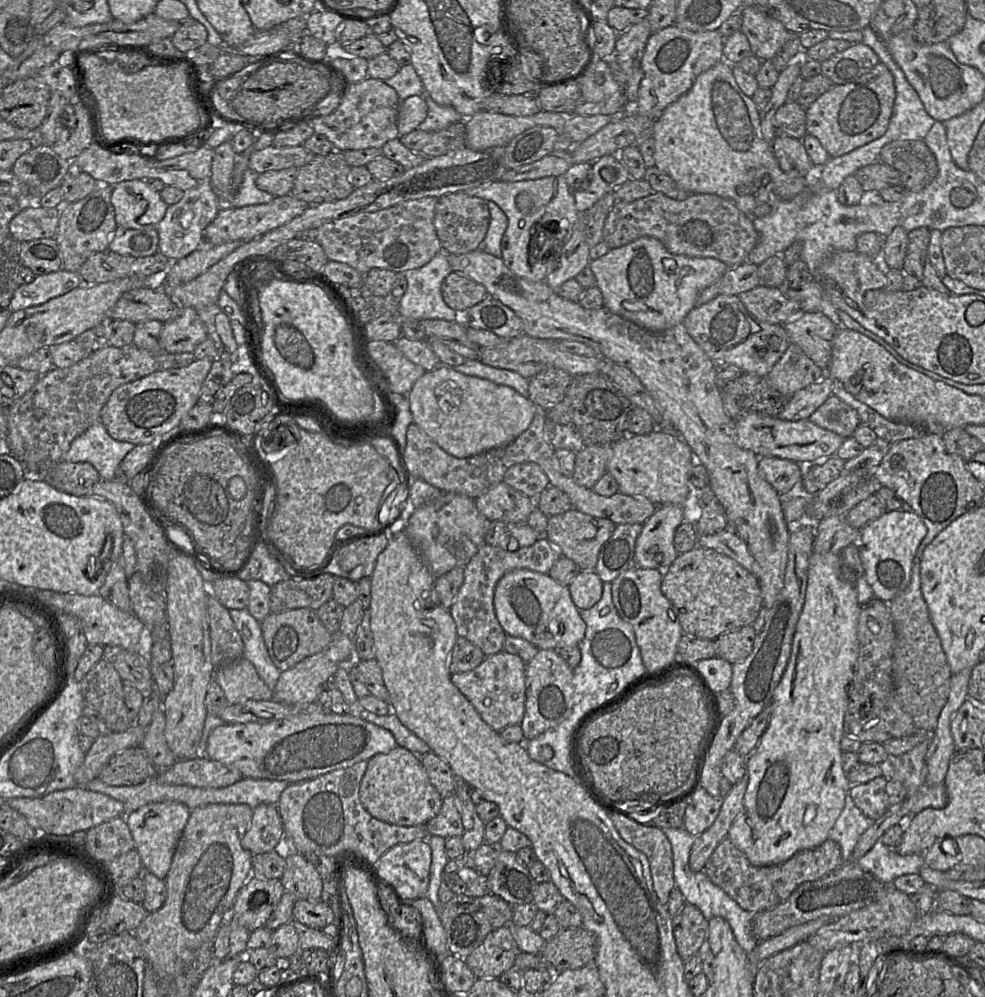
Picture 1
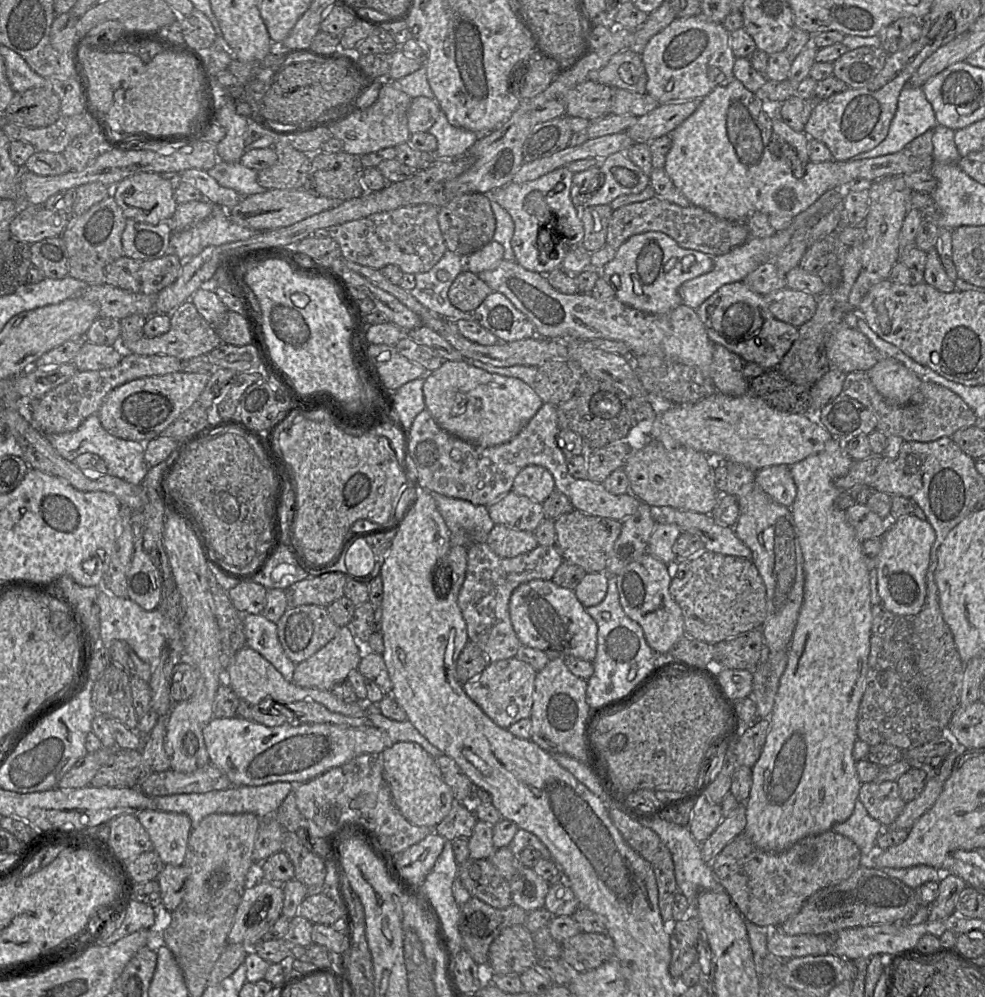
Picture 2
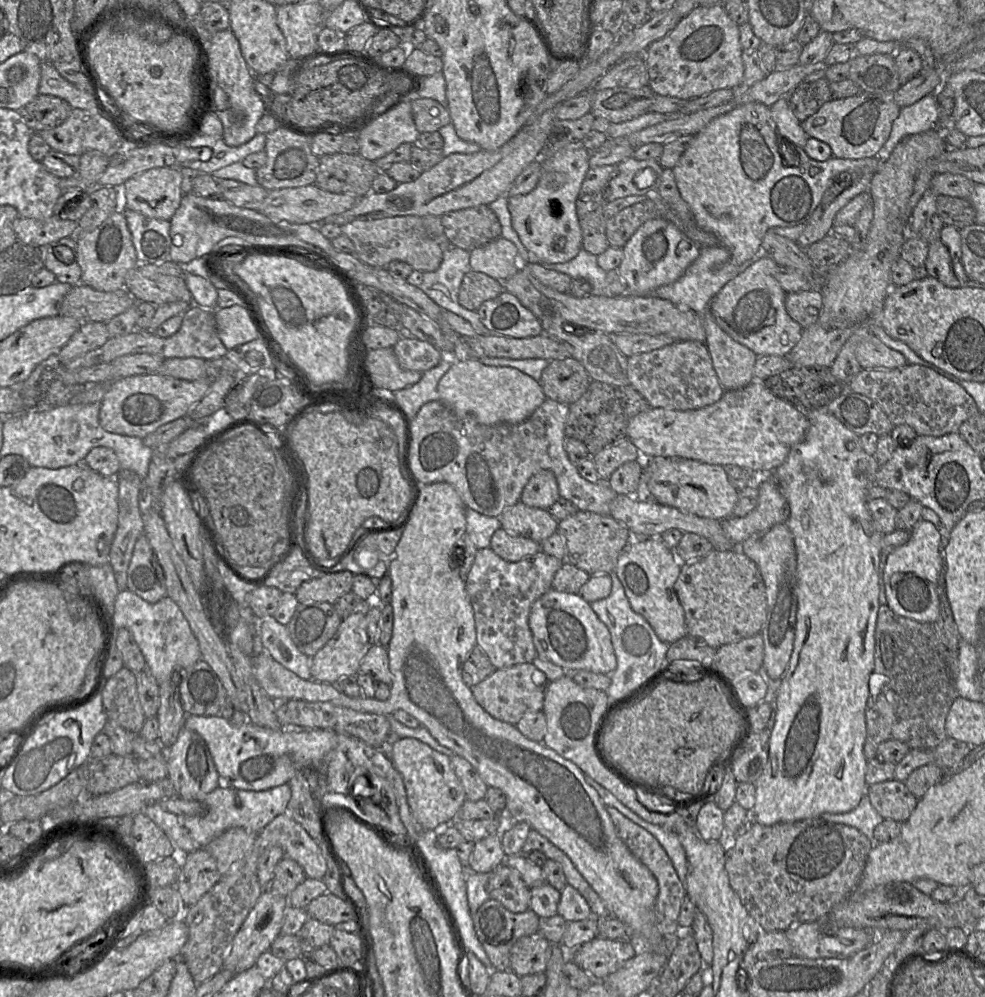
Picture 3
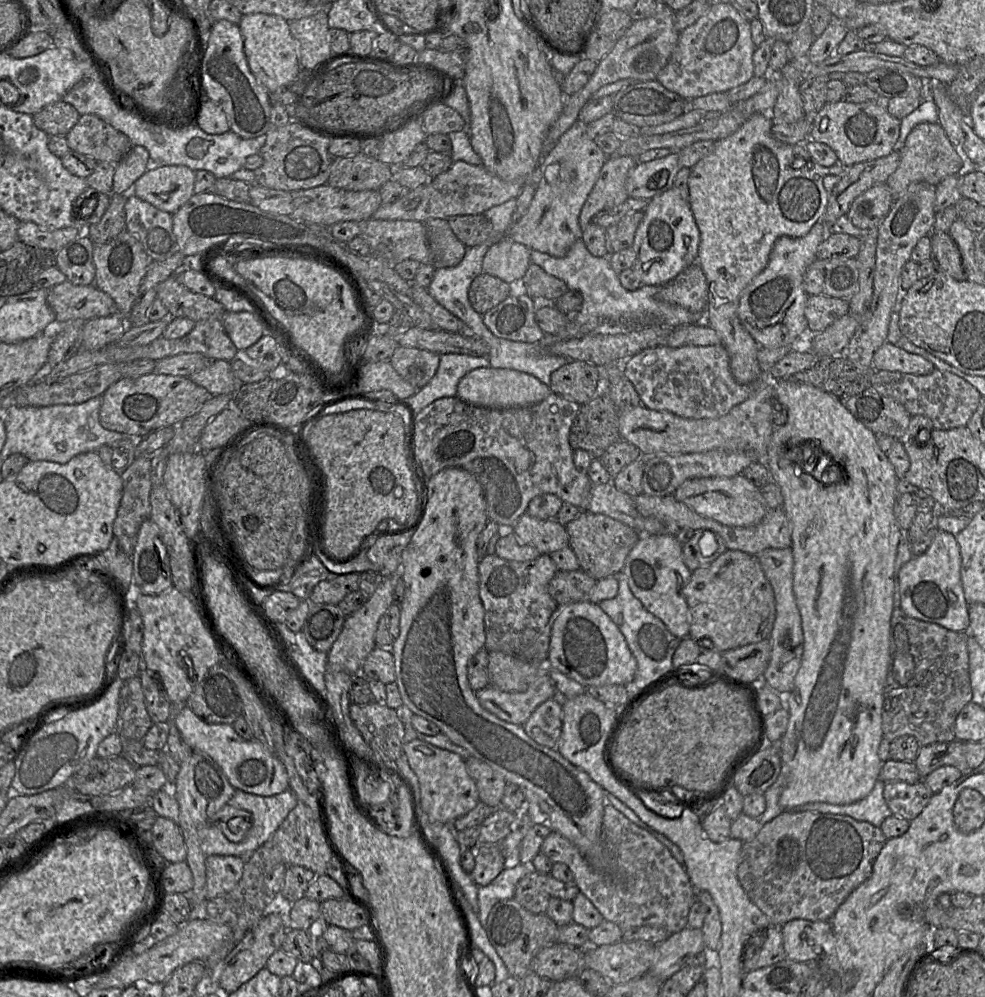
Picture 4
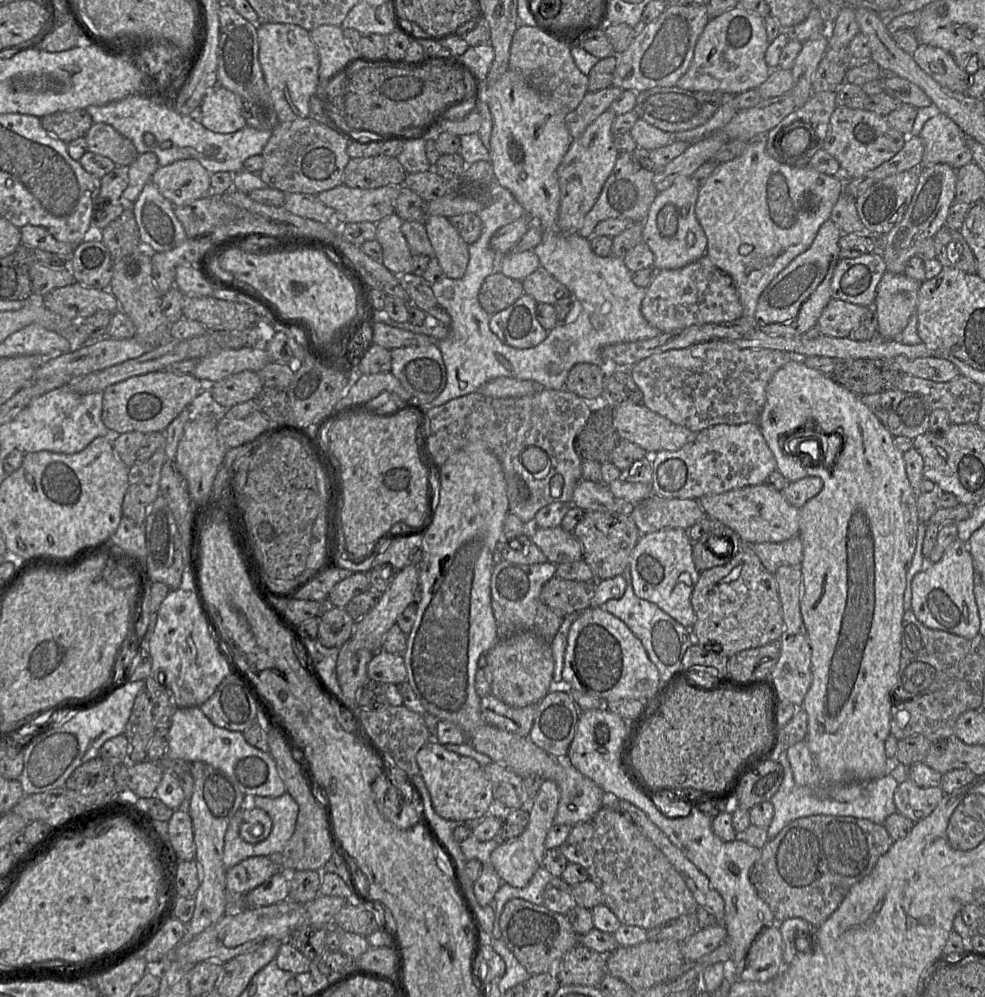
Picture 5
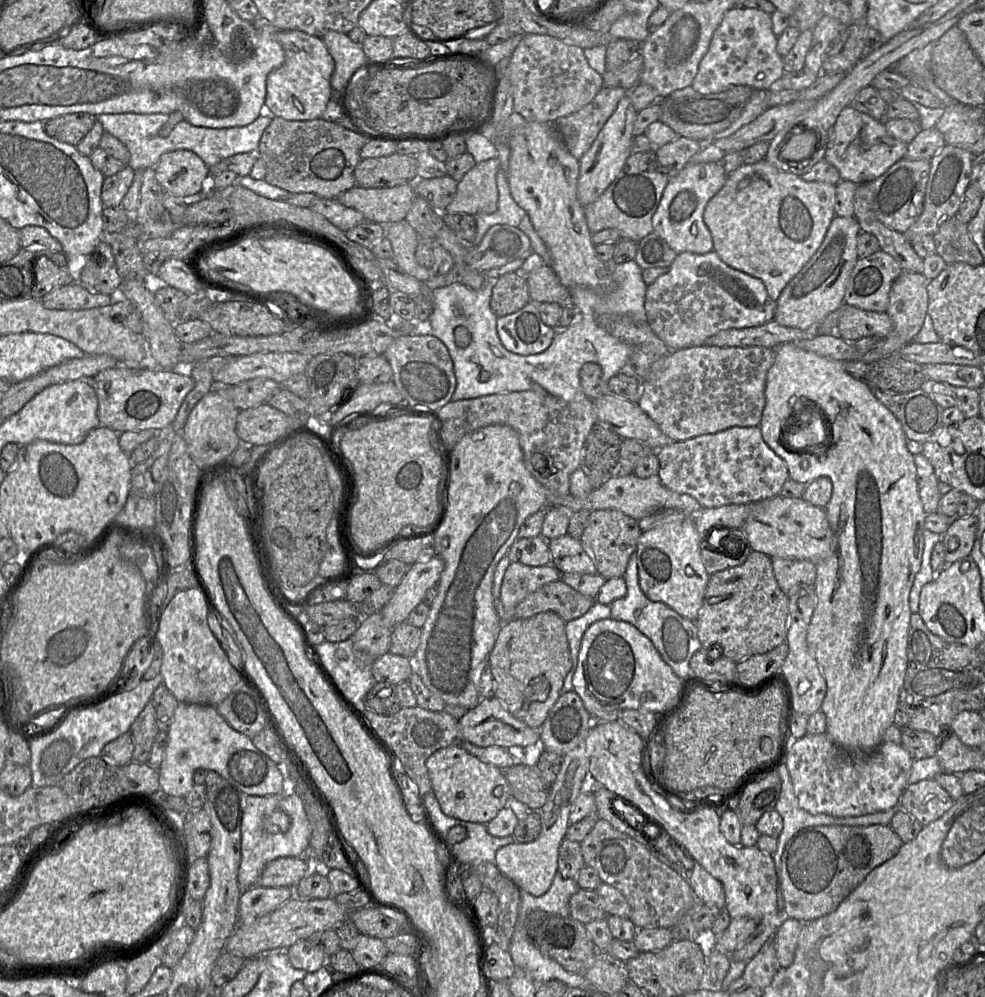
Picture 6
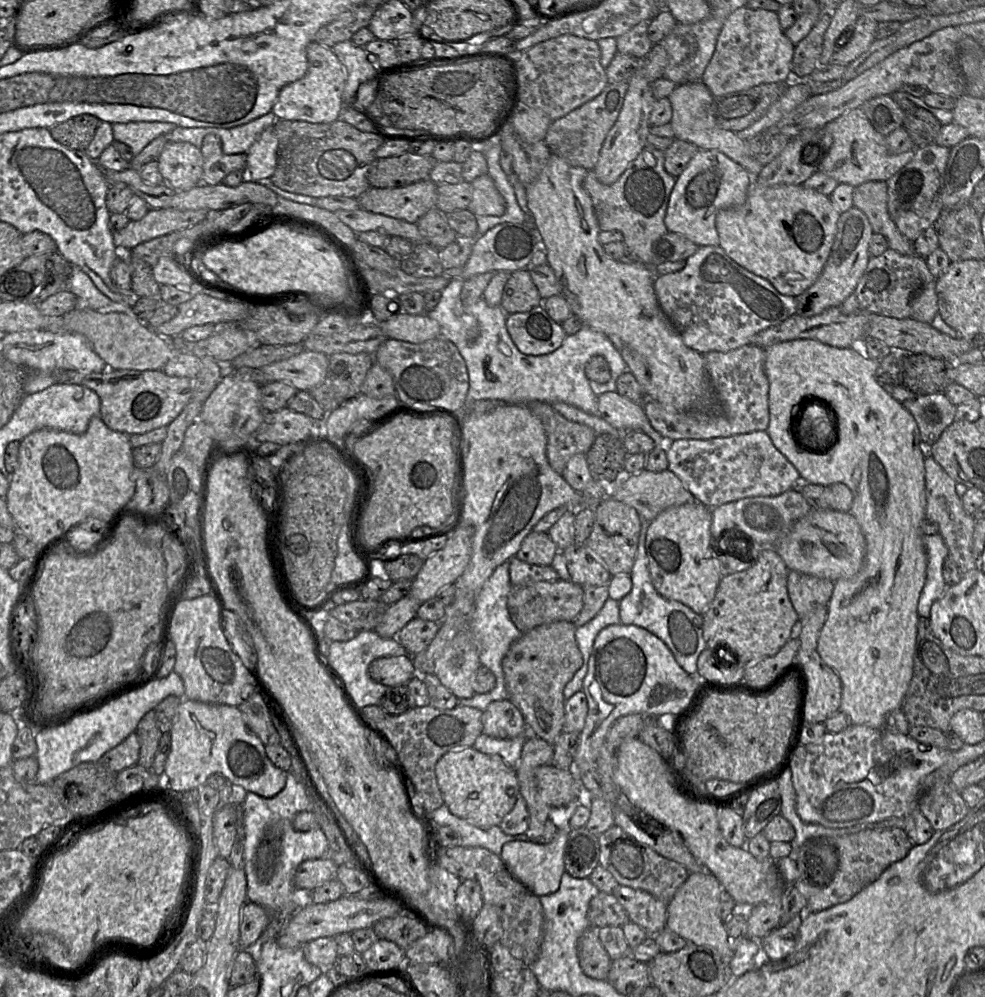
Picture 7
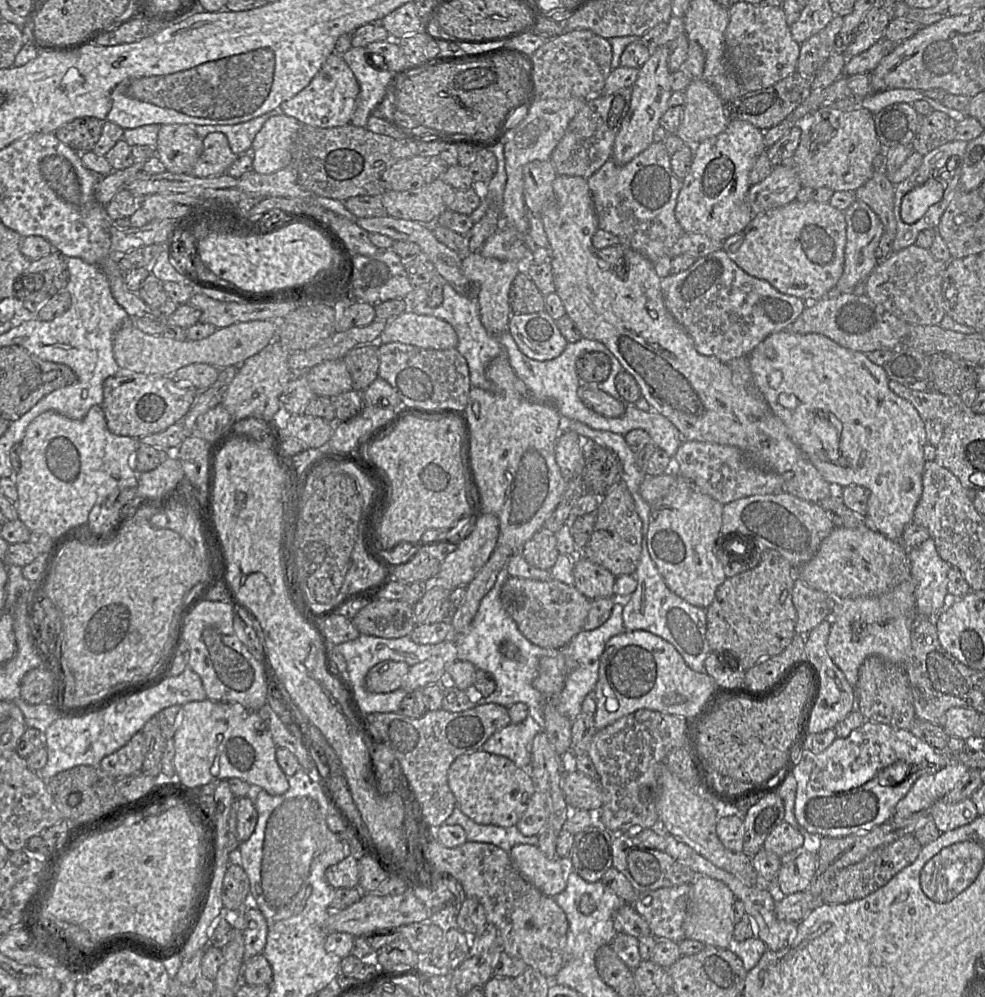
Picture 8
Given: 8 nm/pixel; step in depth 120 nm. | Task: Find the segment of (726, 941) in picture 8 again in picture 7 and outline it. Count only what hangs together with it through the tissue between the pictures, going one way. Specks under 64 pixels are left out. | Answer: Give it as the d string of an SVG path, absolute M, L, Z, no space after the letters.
M690 873L668 903L666 928L687 942L717 951L722 960L729 964L733 956L731 938L727 934L725 923L718 915L718 907L723 895L722 886L713 874Z

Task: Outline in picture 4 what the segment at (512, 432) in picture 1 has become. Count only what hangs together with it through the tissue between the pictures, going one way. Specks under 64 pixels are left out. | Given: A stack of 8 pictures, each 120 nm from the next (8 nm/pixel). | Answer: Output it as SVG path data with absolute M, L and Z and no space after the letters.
M480 367L461 378L456 396L472 405L488 408L512 408L539 403L549 396L548 385L535 376L506 368Z

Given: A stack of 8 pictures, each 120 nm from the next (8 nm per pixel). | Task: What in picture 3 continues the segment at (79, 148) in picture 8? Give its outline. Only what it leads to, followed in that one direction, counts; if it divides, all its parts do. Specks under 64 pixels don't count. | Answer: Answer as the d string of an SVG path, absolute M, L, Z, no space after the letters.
M39 94L18 110L24 122L35 132L61 125L72 111L70 104L56 96Z

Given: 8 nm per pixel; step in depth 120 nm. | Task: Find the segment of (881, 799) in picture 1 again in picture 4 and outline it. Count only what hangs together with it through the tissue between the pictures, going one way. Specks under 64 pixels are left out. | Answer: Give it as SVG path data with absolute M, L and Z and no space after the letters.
M923 781L891 782L884 787L884 799L892 814L910 822L923 811L933 794Z

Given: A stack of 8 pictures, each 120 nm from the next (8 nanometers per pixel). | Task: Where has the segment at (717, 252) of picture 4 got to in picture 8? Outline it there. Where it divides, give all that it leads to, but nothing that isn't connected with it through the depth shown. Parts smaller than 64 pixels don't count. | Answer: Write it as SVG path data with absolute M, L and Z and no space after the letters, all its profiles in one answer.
M794 200L782 207L755 215L739 233L723 241L723 249L741 269L755 278L767 281L783 294L795 296L805 303L816 302L828 296L843 273L846 245L846 221L844 211L830 203Z

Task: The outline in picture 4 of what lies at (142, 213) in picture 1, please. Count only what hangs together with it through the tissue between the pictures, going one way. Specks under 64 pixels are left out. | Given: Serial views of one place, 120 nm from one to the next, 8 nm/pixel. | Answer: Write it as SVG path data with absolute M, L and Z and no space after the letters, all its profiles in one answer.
M151 166L134 183L130 194L174 214L194 195L194 184L195 171L187 166Z

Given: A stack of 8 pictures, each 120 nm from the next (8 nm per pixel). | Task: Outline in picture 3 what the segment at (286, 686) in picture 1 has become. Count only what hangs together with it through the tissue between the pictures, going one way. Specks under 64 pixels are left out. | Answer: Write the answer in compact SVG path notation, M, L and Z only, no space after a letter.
M367 603L346 619L343 619L336 634L311 659L311 675L316 682L335 684L348 676L357 676L360 664L371 647L367 634Z

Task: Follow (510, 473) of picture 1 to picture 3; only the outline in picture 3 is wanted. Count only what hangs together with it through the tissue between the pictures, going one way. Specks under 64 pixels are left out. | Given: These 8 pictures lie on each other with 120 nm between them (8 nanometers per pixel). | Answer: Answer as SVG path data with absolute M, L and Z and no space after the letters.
M540 470L525 485L520 501L527 506L549 509L560 498L555 475L550 470Z

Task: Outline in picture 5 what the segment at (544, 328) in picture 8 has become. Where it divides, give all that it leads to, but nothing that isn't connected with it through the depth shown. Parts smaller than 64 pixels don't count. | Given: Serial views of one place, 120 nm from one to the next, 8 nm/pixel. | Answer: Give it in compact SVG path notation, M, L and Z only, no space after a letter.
M522 295L514 304L491 316L491 331L506 345L527 349L540 344L548 335L536 318L535 299Z

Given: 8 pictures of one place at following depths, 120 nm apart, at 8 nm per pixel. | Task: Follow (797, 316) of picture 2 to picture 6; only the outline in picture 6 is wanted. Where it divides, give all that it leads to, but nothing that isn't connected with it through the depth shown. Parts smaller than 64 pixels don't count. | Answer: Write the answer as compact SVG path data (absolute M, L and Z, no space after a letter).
M845 303L838 309L840 309L840 315L835 334L848 342L854 343L856 340L865 336L884 338L893 330L893 322L886 312L863 310Z

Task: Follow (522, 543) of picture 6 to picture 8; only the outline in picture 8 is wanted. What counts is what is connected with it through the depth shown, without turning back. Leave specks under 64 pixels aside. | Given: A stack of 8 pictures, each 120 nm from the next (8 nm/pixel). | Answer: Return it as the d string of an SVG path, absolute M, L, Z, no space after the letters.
M542 527L525 542L520 553L530 565L550 571L560 554L555 533Z

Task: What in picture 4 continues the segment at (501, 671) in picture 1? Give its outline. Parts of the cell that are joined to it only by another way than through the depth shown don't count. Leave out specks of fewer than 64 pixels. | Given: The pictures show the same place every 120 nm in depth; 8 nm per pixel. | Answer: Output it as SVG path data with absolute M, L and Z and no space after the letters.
M548 674L540 675L525 692L505 692L492 684L476 692L480 705L499 719L523 725L543 702L560 698Z

